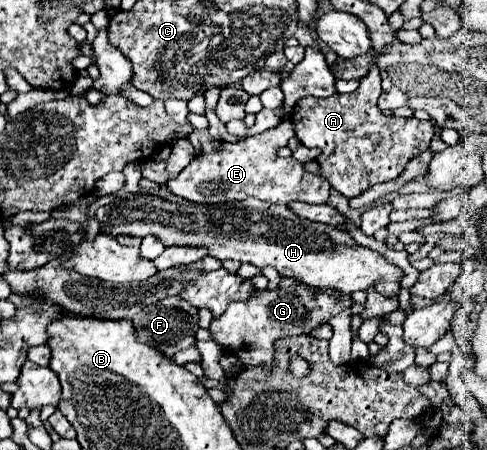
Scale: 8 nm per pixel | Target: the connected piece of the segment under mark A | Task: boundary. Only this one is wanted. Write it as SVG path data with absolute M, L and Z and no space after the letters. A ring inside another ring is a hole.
M373 63L357 91L325 99L303 97L291 115L297 139L309 149L319 149L315 161L321 165L321 175L345 197L355 197L375 183L393 181L415 155L429 149L435 137L435 121L385 115L377 107L379 91L379 67Z

